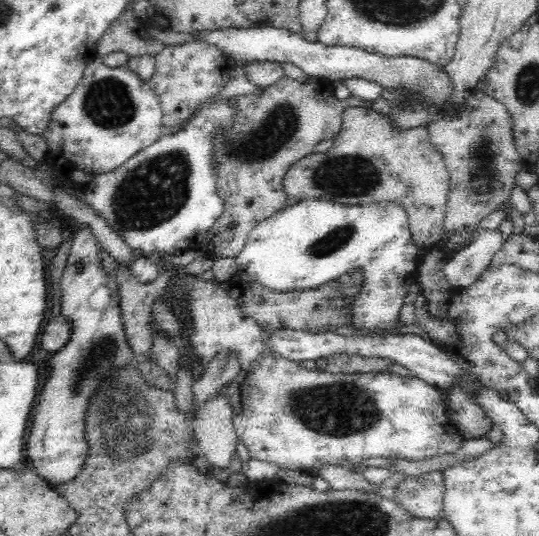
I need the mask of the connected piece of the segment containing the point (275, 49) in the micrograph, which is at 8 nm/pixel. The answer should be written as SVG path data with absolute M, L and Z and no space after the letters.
M258 26L249 28L224 28L214 31L192 32L195 43L207 43L221 50L227 58L236 64L250 64L251 62L275 61L281 64L293 63L303 69L313 78L327 78L331 81L361 78L374 81L383 87L400 87L407 93L420 93L422 99L428 103L441 101L451 93L451 80L443 72L442 66L435 66L413 56L387 57L369 53L363 49L349 46L329 47L323 43L309 43L304 41L299 33L292 33L287 29L277 27Z

